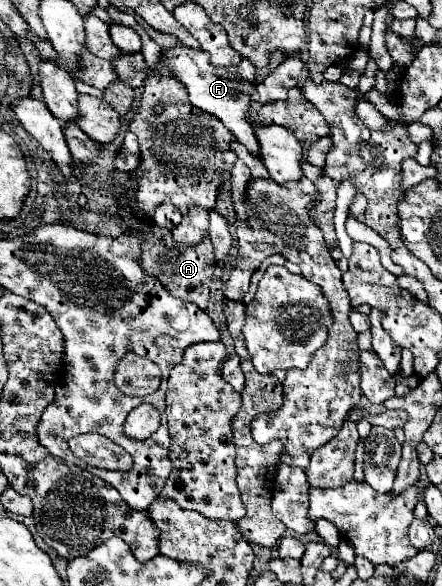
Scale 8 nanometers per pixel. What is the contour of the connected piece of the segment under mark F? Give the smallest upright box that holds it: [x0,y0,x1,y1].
[162,45,258,157]

